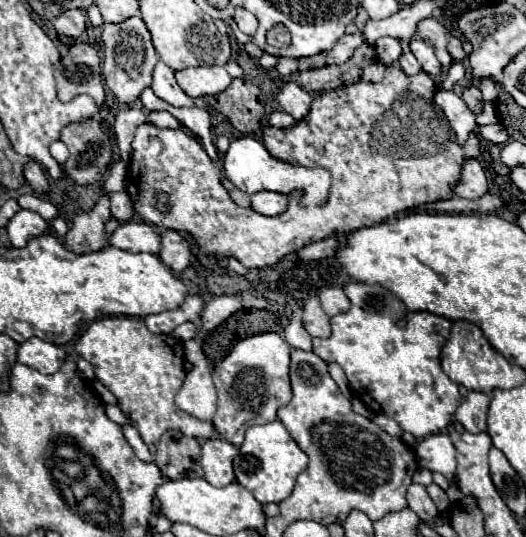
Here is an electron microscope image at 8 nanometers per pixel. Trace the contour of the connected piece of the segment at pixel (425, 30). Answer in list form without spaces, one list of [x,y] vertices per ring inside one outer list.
[[[435,17],[423,19],[423,21],[417,25],[417,35],[419,35],[427,45],[431,45],[431,47],[435,49],[435,55],[437,55],[437,59],[441,61],[441,65],[445,65],[445,67],[451,65],[453,59],[451,59],[449,51],[445,49],[449,33],[447,33],[447,29],[445,29]]]

